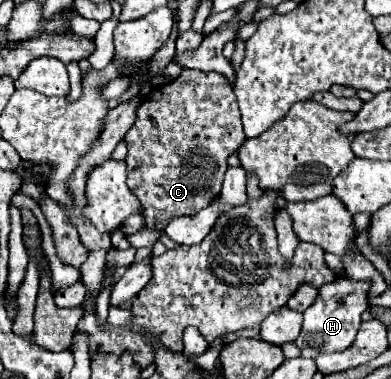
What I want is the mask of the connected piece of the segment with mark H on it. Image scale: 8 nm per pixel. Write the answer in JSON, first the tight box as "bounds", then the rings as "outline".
{"bounds":[296,276,368,358],"outline":[[[340,276],[332,284],[324,284],[324,288],[320,288],[318,298],[304,312],[302,332],[296,340],[296,346],[302,350],[304,358],[316,358],[324,352],[340,352],[354,342],[362,322],[360,314],[368,302],[368,288],[368,280],[348,280],[346,276]]]}

